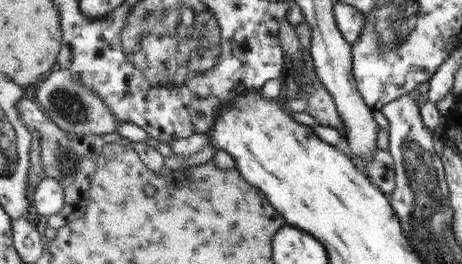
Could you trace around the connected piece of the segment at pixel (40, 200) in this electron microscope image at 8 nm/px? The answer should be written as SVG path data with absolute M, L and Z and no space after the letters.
M46 177L37 185L31 205L42 219L54 215L65 207L65 189L58 180Z

